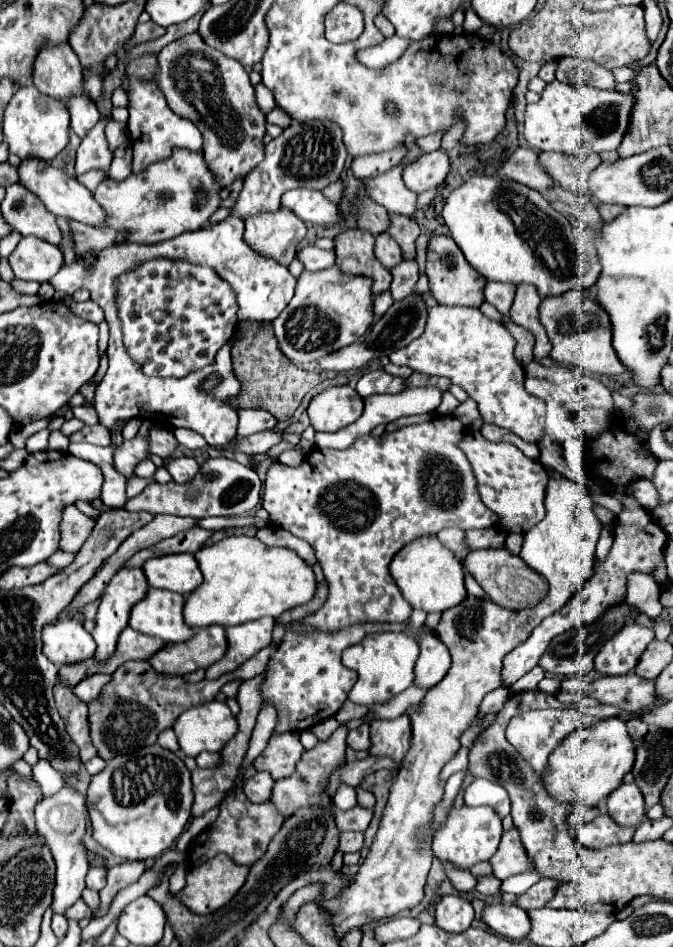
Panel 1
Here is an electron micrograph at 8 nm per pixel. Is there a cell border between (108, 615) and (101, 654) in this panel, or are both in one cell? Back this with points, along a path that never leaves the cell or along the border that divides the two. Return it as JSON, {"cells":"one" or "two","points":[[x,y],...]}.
{"cells":"one","points":[[104,635]]}

